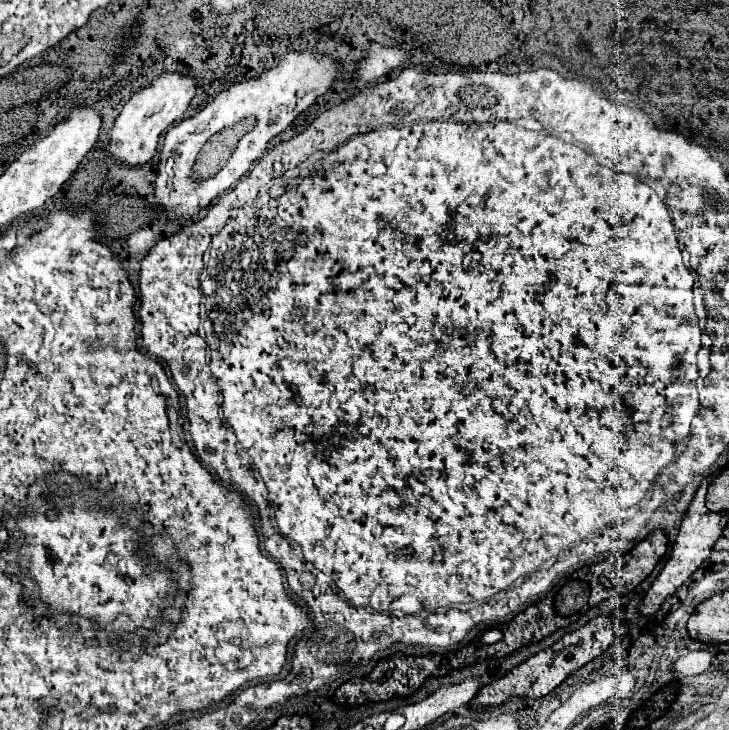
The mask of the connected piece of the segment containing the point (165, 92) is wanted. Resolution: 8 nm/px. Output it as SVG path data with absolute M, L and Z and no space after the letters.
M166 73L162 77L156 77L148 87L142 87L138 93L134 93L130 101L124 105L122 113L114 121L112 135L108 145L104 147L104 153L128 167L144 165L154 157L158 147L158 137L174 121L182 119L194 93L196 93L196 83L190 77L182 77L178 73Z

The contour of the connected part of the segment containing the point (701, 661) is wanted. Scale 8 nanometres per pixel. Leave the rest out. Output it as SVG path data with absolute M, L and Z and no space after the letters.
M698 649L698 651L692 651L684 657L680 657L676 663L674 663L674 675L676 677L690 677L690 675L698 675L698 673L704 673L708 671L712 665L712 651L708 649Z

